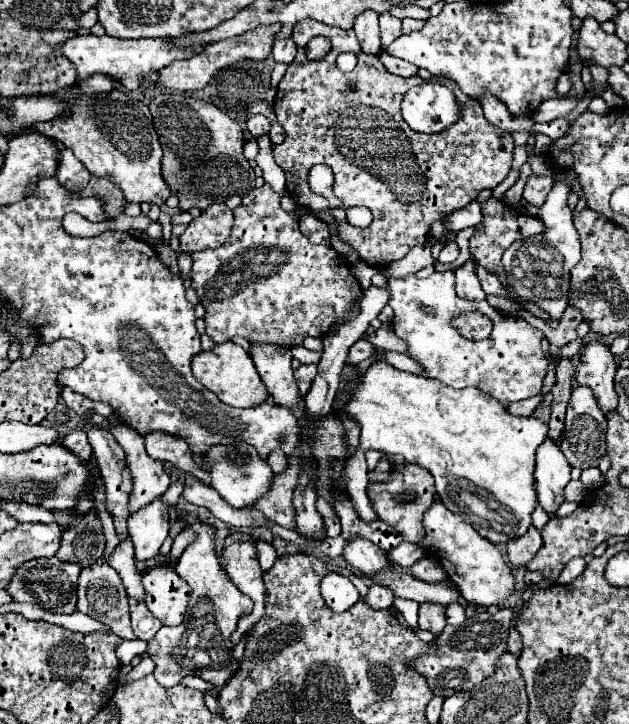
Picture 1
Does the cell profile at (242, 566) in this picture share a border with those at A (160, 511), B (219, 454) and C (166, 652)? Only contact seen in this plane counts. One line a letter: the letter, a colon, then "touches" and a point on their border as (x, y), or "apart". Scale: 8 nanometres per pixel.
A: apart
B: apart
C: touches (248, 598)

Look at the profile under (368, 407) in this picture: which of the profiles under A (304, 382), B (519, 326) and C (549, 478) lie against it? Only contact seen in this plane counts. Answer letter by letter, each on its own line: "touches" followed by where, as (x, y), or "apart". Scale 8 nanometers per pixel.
A: apart
B: touches (465, 386)
C: touches (534, 470)

